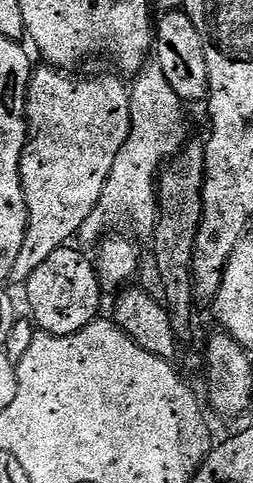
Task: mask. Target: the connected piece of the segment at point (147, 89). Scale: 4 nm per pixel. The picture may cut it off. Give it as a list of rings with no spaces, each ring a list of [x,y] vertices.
[[[155,63],[145,64],[139,73],[135,74],[131,82],[128,98],[130,99],[130,111],[132,112],[132,126],[130,135],[126,143],[122,143],[122,151],[118,151],[118,159],[114,159],[114,167],[110,167],[110,175],[106,179],[106,187],[102,187],[102,195],[90,211],[90,219],[82,223],[78,237],[86,244],[95,246],[109,232],[111,225],[116,225],[119,221],[129,221],[138,232],[144,235],[151,234],[156,227],[156,214],[158,212],[158,202],[156,200],[156,182],[160,175],[160,170],[165,161],[176,156],[180,152],[184,141],[184,109],[180,96],[166,83],[166,75],[162,75],[162,67]]]

